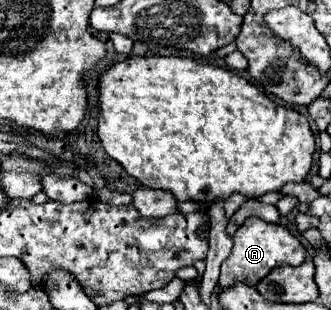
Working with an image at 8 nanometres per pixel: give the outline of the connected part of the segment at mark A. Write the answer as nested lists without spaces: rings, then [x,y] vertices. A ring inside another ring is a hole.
[[[253,216],[253,218],[245,220],[245,224],[241,224],[241,228],[233,234],[233,250],[231,250],[229,258],[221,264],[219,286],[229,288],[237,282],[255,286],[275,266],[281,266],[281,264],[299,266],[305,258],[307,258],[307,248],[299,242],[299,238],[295,238],[289,232],[289,228],[279,226],[279,224],[271,224],[271,222],[265,222],[257,216]]]

